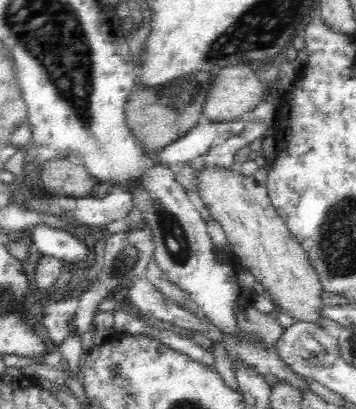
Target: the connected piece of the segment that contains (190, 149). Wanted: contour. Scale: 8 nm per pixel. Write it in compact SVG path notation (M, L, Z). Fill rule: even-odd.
M199 123L178 141L166 146L165 150L159 153L159 160L168 163L173 169L193 162L194 158L203 156L218 142L219 129L220 123Z

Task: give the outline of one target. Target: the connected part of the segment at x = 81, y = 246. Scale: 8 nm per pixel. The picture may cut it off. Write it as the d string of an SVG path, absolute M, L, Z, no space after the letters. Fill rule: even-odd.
M36 224L28 230L32 251L60 259L65 264L84 262L91 265L94 262L93 249L90 250L84 240L70 234L68 230L51 228L46 224Z

